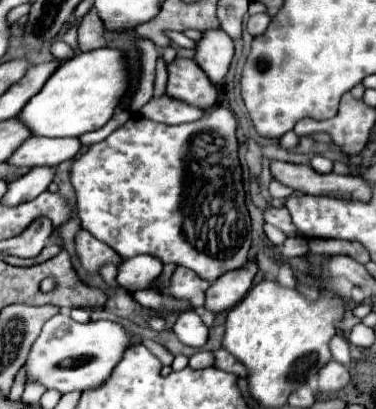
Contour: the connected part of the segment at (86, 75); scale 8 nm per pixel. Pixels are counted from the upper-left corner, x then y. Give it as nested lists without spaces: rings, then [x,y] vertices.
[[[99,48],[81,52],[57,68],[57,72],[45,82],[41,92],[27,102],[19,116],[35,136],[81,136],[105,126],[111,120],[123,96],[129,92],[129,82],[129,66],[121,50]]]

